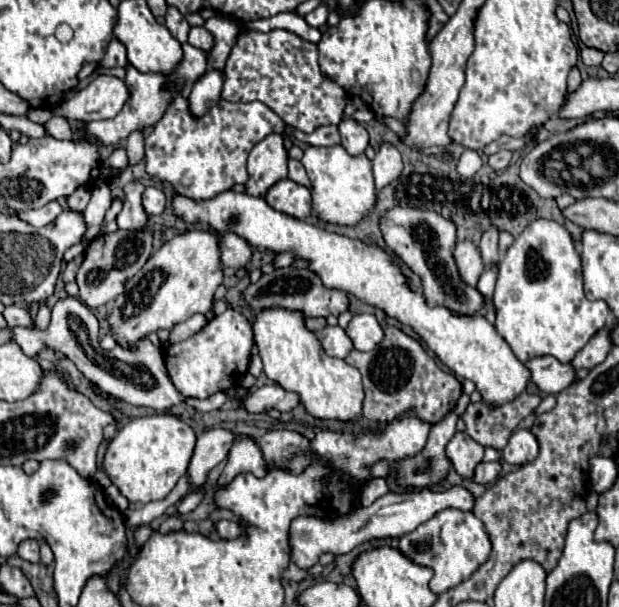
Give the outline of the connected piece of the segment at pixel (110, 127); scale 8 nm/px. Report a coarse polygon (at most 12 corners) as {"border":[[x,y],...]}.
{"border":[[182,44],[174,74],[126,70],[128,102],[84,132],[116,146],[154,126],[188,84],[208,68],[208,54]]}

